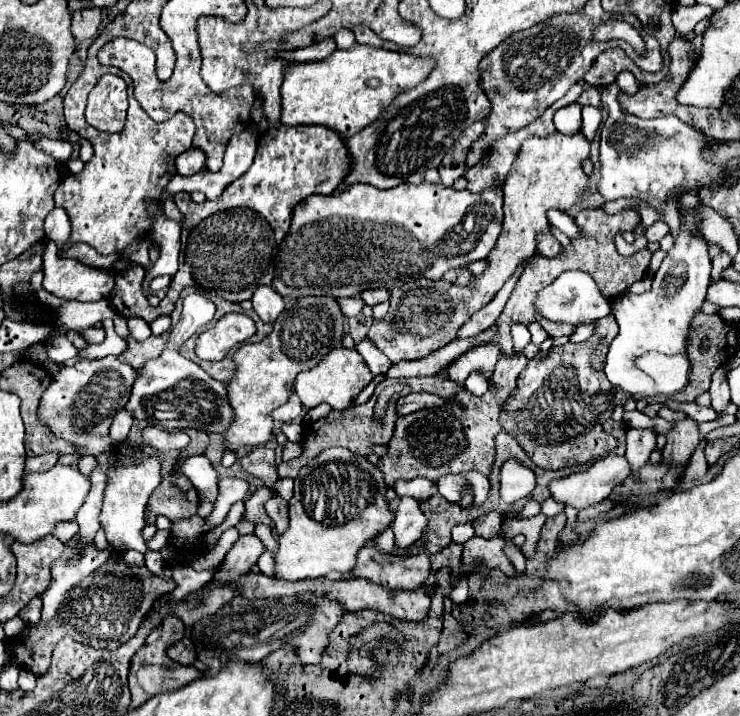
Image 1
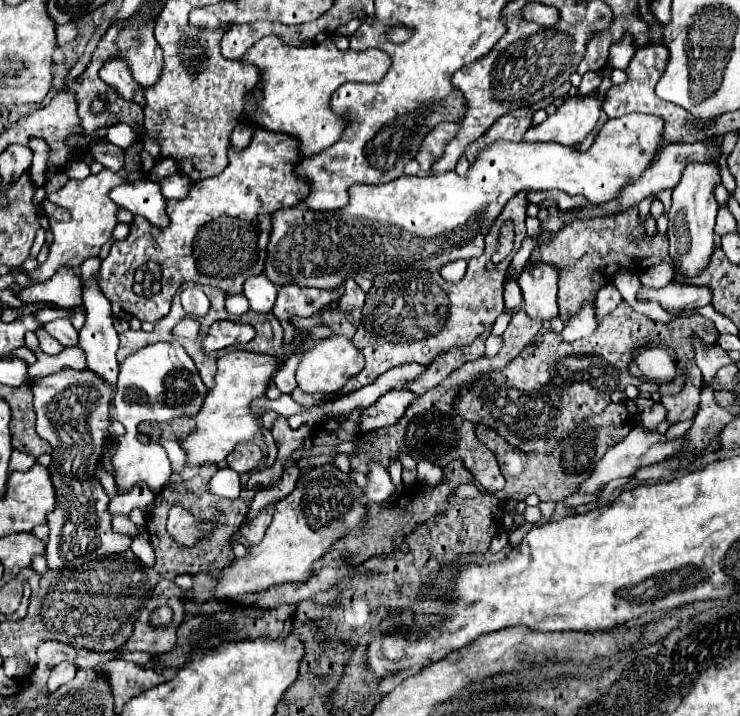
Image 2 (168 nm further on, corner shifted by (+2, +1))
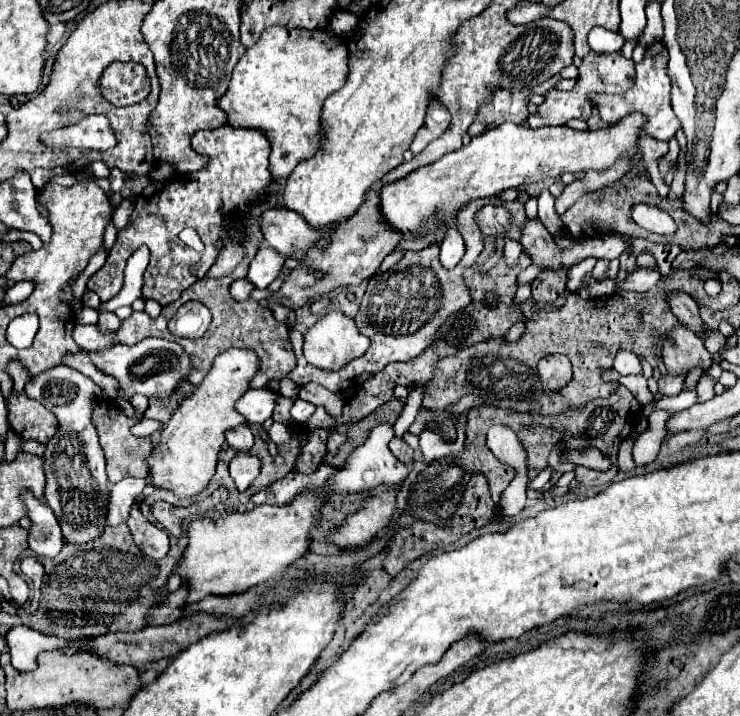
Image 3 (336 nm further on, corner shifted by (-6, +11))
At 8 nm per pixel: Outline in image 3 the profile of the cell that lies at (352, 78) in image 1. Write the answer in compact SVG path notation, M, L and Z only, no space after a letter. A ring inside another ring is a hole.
M273 26L237 62L229 90L219 98L219 108L225 112L229 126L257 128L267 136L271 144L269 172L275 180L285 180L299 160L317 154L321 108L325 98L345 84L347 60L345 42L333 34Z

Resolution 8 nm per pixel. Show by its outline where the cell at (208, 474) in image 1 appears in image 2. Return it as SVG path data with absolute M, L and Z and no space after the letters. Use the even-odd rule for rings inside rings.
M161 440L161 446L167 450L167 456L171 460L173 472L179 472L187 466L187 452L173 440Z

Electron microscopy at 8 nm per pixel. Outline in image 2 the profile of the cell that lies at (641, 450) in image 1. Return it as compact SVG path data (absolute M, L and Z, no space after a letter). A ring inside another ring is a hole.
M657 402L653 408L645 408L641 412L641 418L639 418L639 426L645 430L645 432L655 432L657 430L657 424L661 424L665 420L665 408L661 406L661 402Z

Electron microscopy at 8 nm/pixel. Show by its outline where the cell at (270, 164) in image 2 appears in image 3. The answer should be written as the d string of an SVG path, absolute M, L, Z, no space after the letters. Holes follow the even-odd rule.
M221 126L215 130L199 130L193 136L193 148L201 156L207 156L207 166L201 172L175 176L167 182L149 182L149 186L135 198L129 224L119 230L113 252L105 266L93 274L87 282L87 290L95 292L103 302L117 296L123 286L123 268L127 258L141 246L149 246L151 262L145 270L143 298L153 298L161 306L171 304L181 296L189 284L207 274L221 250L221 238L225 234L223 216L235 208L247 210L251 202L265 196L263 188L273 182L269 174L269 142L259 130ZM183 228L193 228L205 252L193 252L191 246L179 240Z

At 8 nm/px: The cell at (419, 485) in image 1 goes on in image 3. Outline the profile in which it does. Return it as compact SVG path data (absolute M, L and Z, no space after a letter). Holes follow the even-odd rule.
M391 424L375 426L369 432L367 440L347 456L345 464L333 476L329 476L325 486L319 488L319 490L327 492L327 494L335 494L335 492L369 492L369 490L373 490L373 488L377 488L381 484L383 486L401 484L409 476L410 471L387 448L387 444L389 444L389 440L393 436L395 436L395 432L393 432Z

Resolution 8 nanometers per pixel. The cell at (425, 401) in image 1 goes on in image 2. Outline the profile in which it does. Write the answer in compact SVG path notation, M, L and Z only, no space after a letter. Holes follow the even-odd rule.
M407 388L387 392L373 406L363 410L361 424L359 424L361 432L371 432L371 430L379 430L383 426L395 424L401 418L401 414L407 410L407 406L415 402L415 398L417 394L411 394L411 390Z

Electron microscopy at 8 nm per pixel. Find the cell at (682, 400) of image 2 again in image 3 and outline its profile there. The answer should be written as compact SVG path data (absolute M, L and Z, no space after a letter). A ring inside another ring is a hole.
M671 328L663 342L663 362L671 374L689 372L695 366L709 368L711 354L703 346L703 338L695 336L689 328Z

